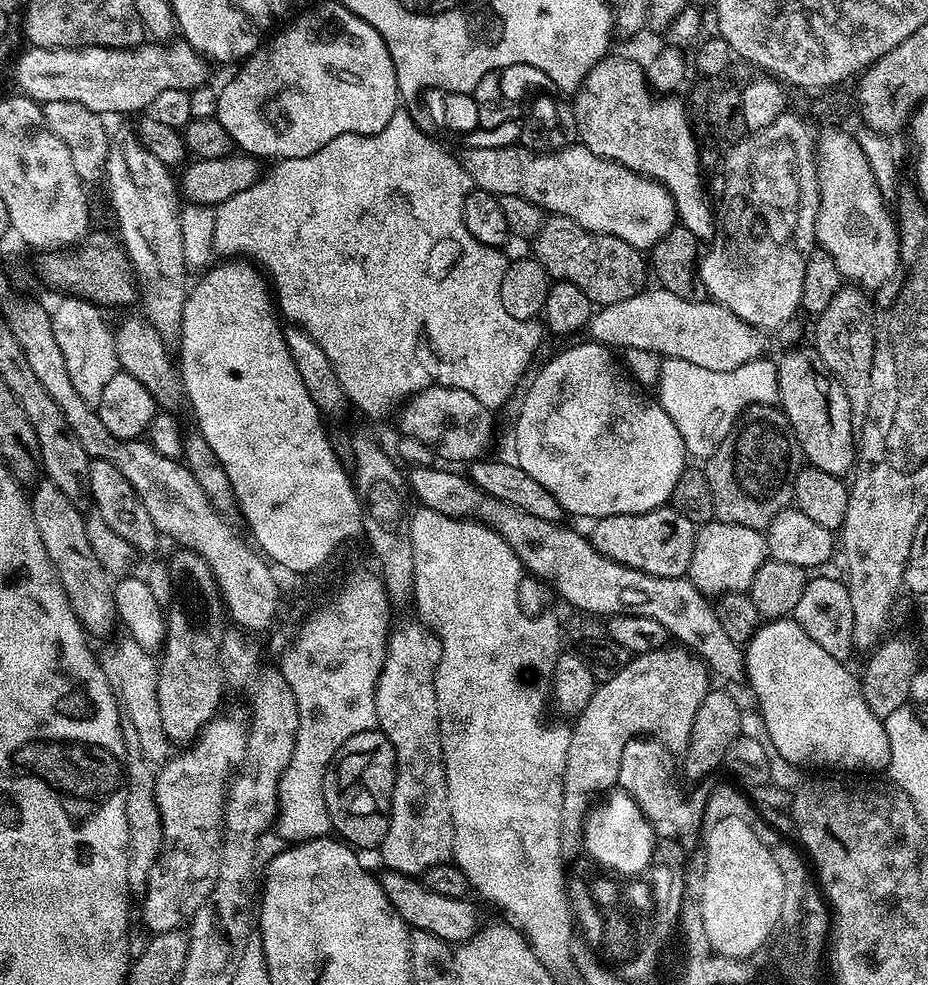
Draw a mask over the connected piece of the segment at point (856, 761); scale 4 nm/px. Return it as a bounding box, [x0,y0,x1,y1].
[743,618,890,774]

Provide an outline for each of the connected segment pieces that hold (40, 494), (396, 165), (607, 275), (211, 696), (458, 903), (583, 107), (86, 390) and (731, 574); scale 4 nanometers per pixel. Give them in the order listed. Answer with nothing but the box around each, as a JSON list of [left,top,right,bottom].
[[30,478,118,637],[213,110,546,416],[530,215,650,306],[158,548,226,746],[378,870,482,946],[574,54,716,242],[51,296,120,406],[687,519,769,598]]

